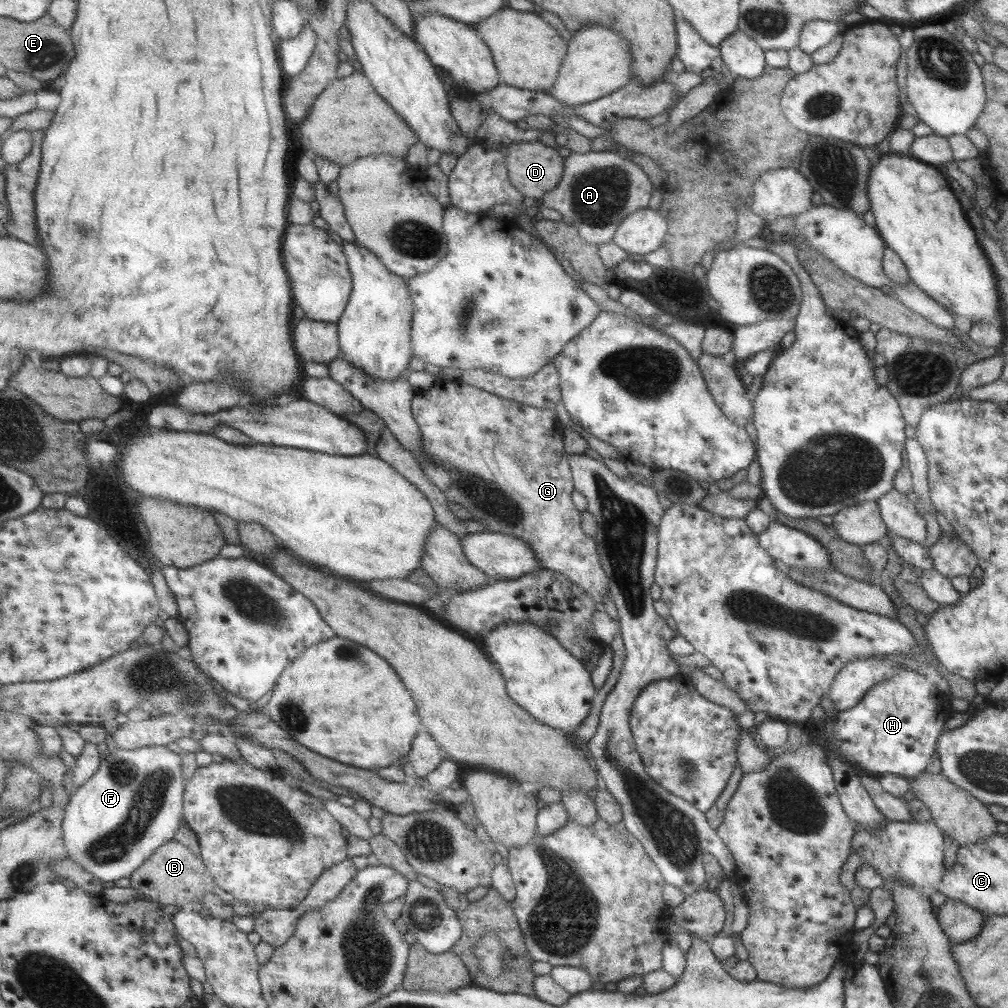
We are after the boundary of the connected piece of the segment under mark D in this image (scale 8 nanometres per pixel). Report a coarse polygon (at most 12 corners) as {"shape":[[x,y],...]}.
{"shape":[[541,141],[503,153],[510,183],[540,199],[562,178],[564,158]]}

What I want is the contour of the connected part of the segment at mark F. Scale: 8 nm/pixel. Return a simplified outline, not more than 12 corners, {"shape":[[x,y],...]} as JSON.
{"shape":[[107,752],[70,796],[68,856],[130,877],[181,825],[182,755]]}

